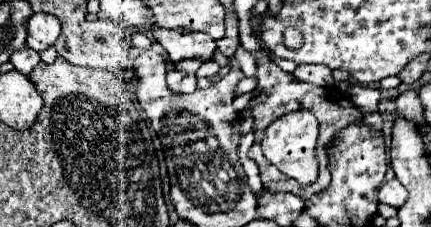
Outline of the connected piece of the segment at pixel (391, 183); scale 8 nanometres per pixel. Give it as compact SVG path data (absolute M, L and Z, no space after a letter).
M396 178L388 180L388 182L378 190L378 200L380 200L382 204L390 204L390 206L394 206L394 208L400 208L400 206L406 202L406 198L408 198L408 192L406 192L406 188L404 188Z

